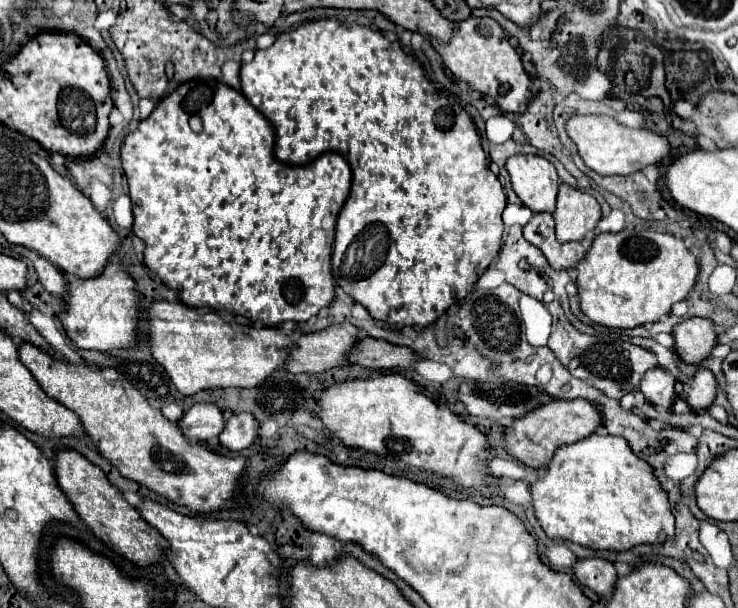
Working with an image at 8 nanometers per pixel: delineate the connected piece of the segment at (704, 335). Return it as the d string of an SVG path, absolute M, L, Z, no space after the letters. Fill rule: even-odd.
M687 318L673 328L675 352L683 362L699 364L711 354L711 348L717 342L713 326L715 324L709 318Z

